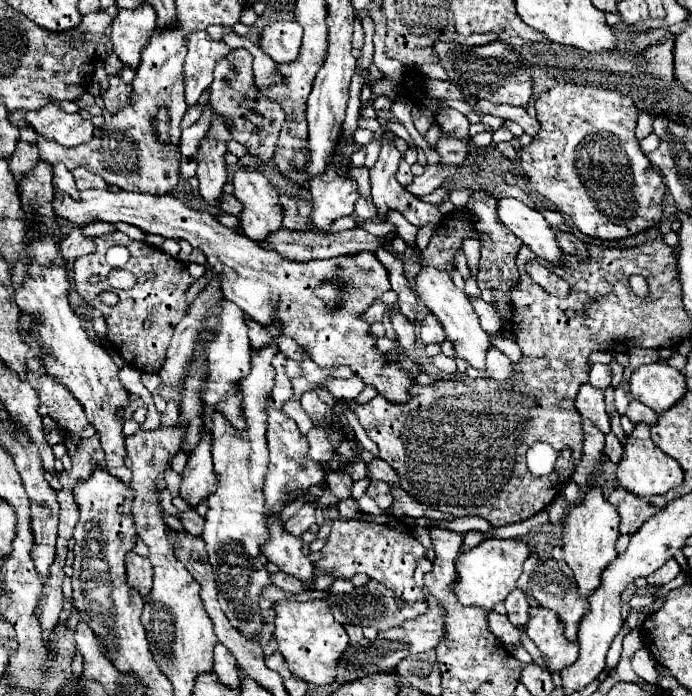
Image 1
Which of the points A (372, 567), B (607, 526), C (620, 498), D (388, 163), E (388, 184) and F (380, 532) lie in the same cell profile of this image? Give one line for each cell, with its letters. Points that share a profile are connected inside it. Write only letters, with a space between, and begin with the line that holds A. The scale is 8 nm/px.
A F
B
C
D E

